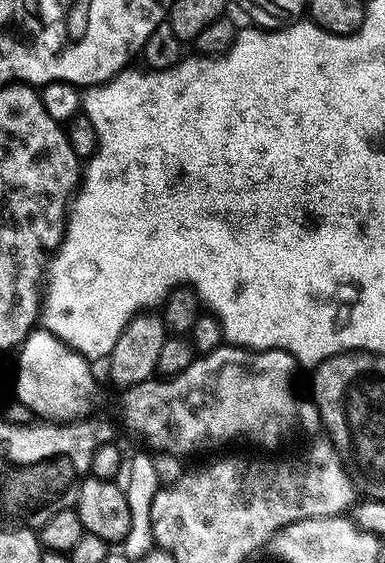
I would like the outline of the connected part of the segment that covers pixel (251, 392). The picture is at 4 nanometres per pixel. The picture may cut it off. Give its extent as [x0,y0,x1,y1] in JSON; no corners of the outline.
[120,347,322,459]

